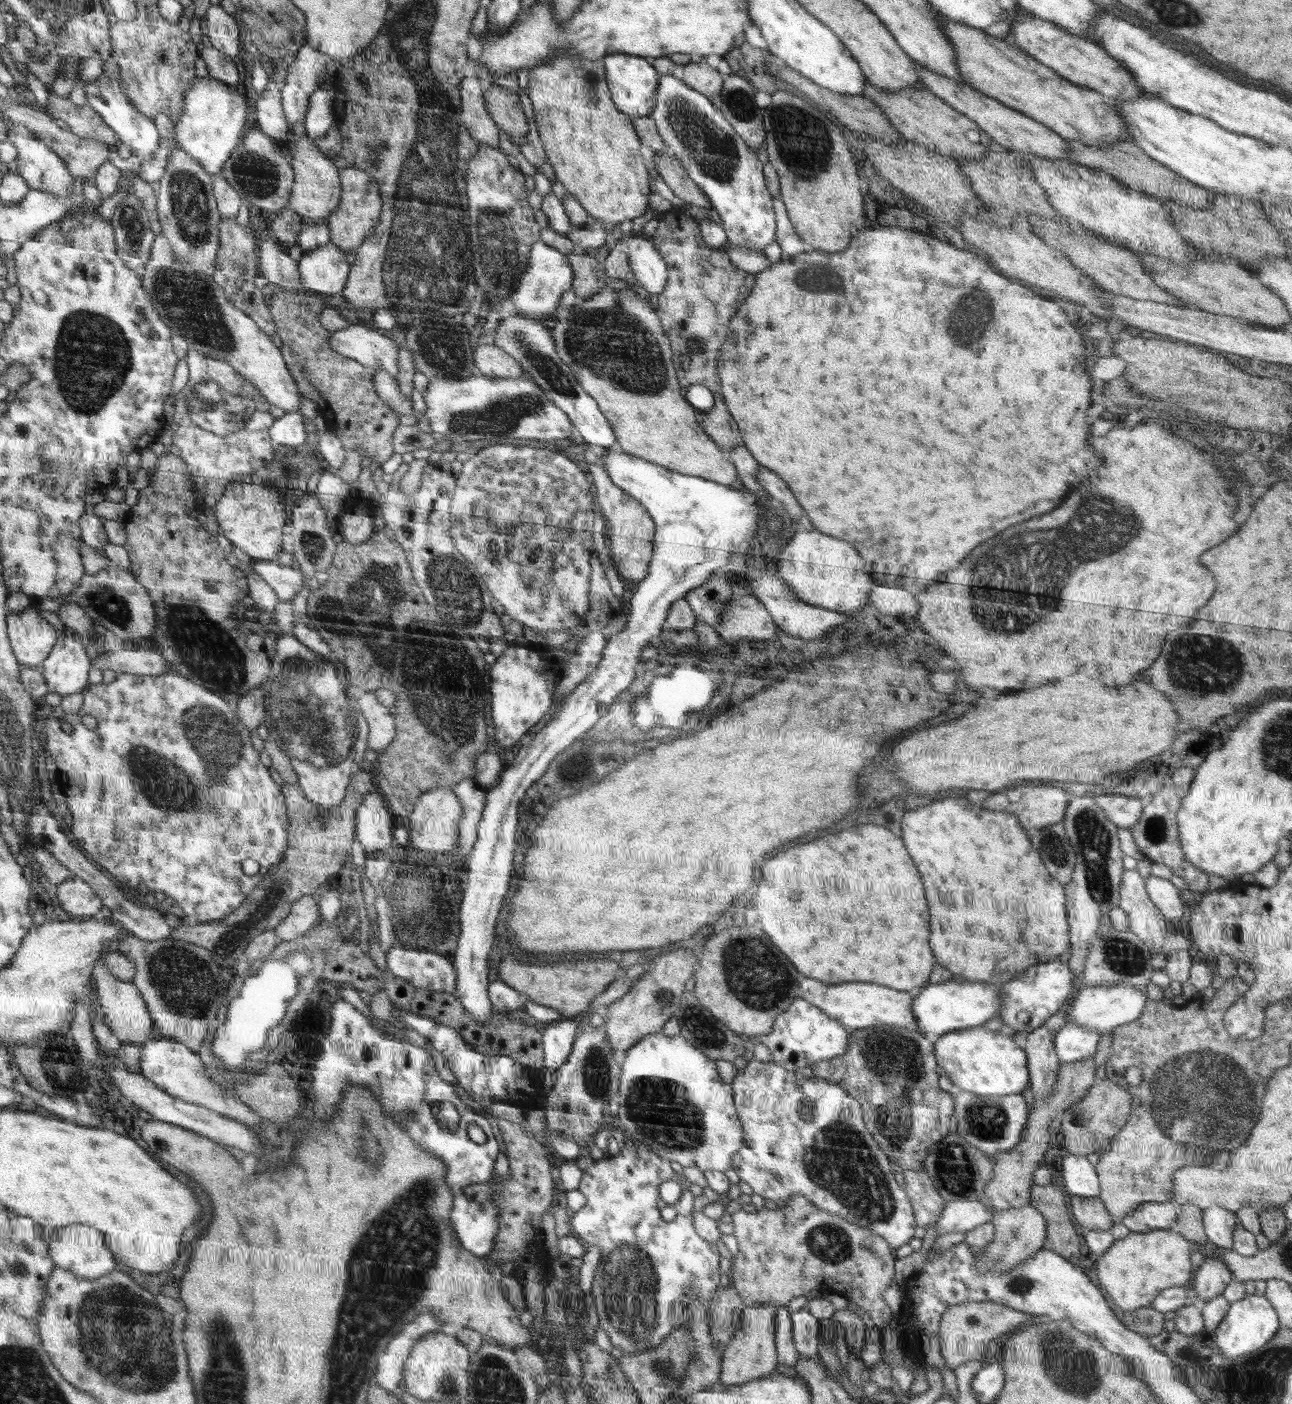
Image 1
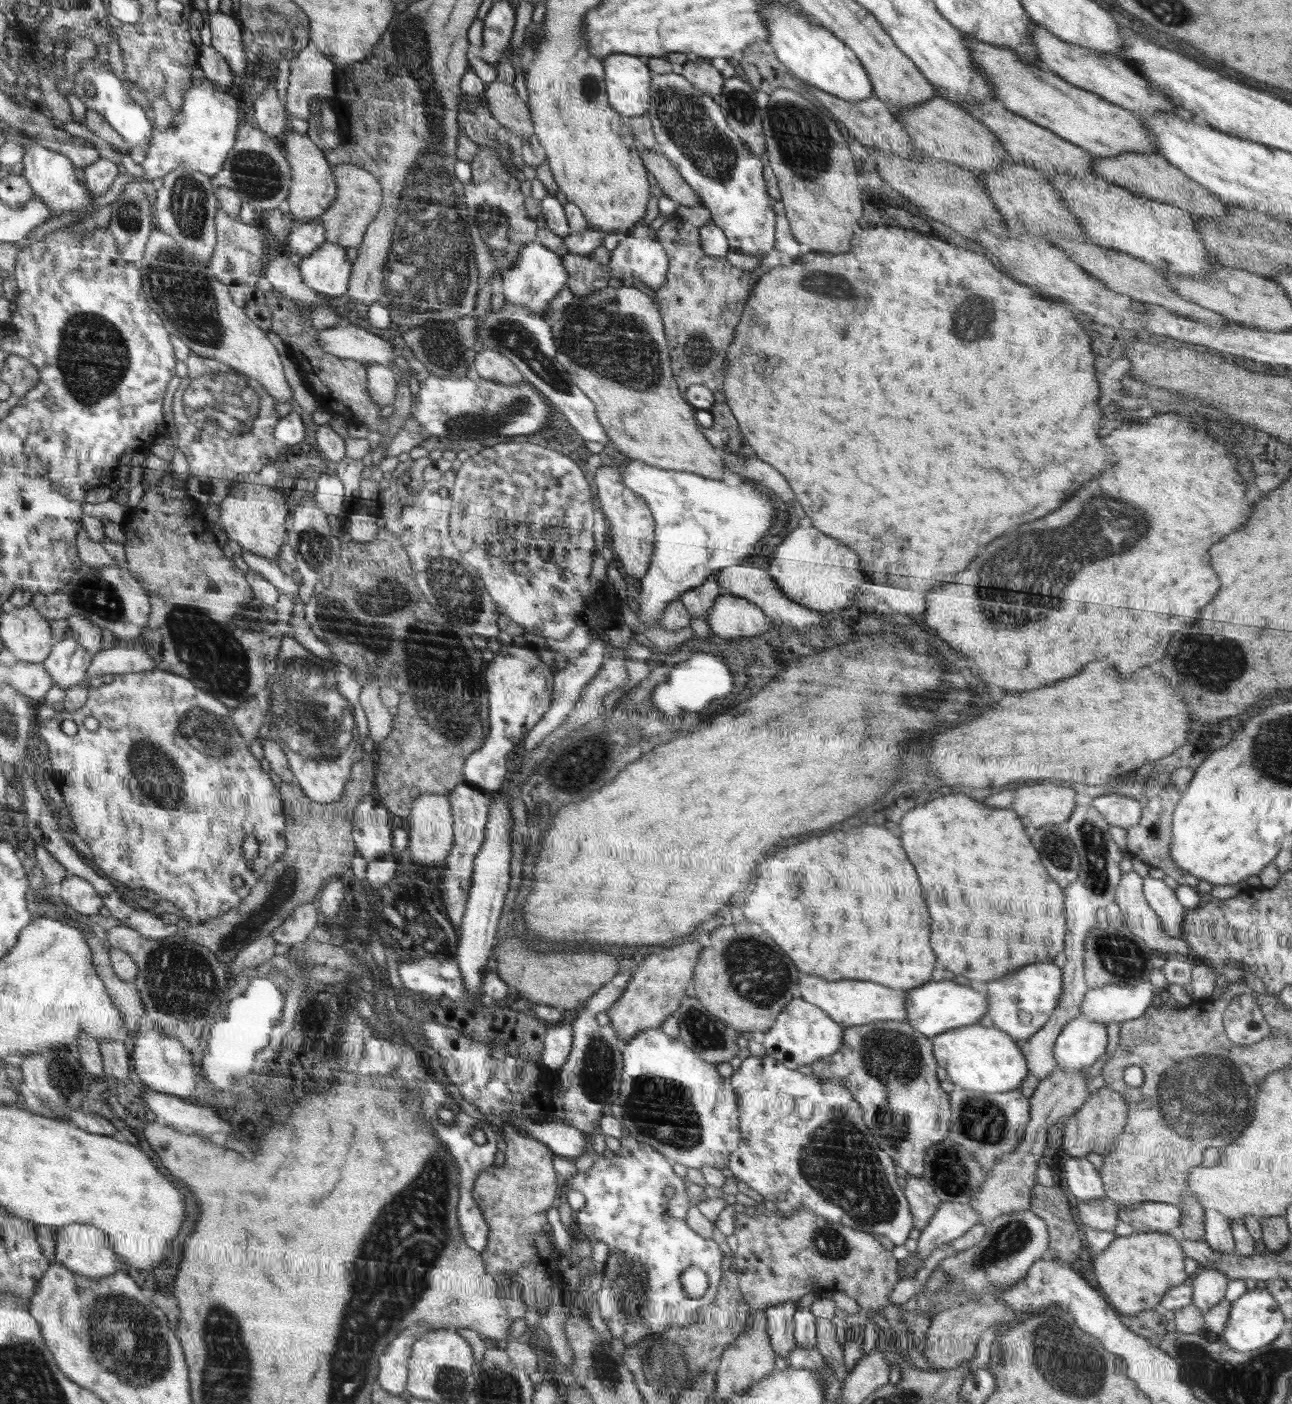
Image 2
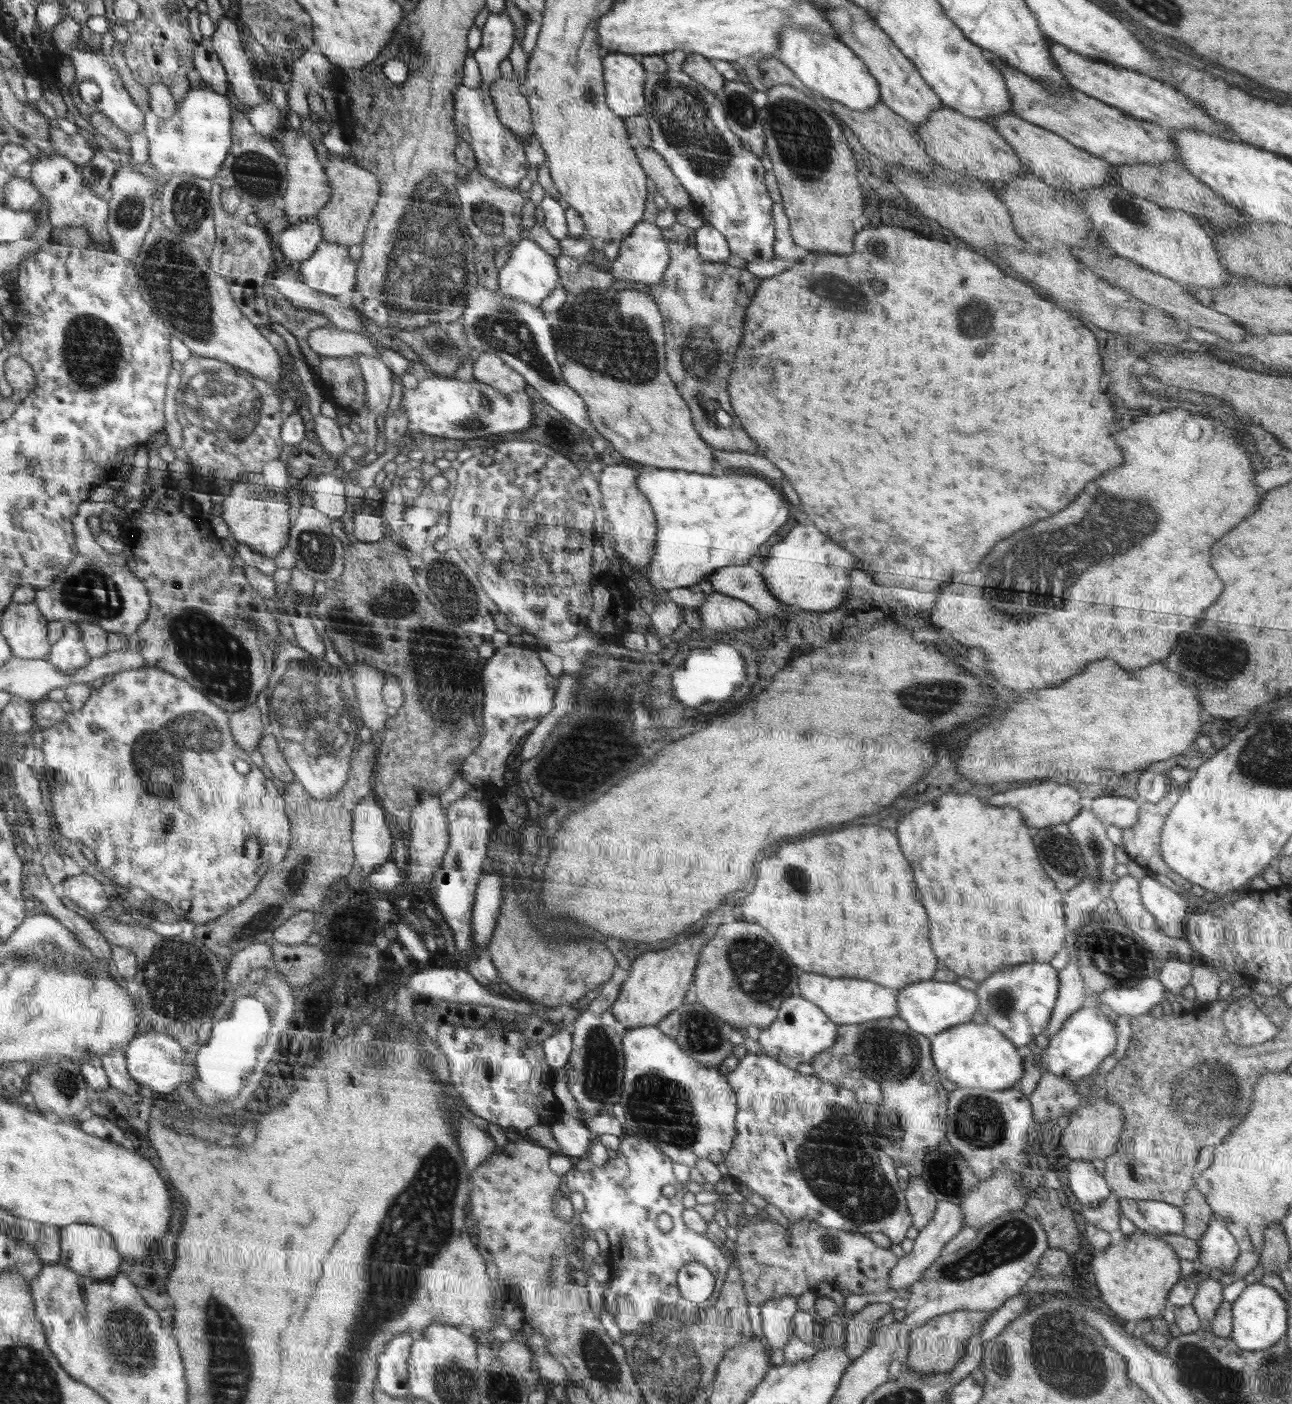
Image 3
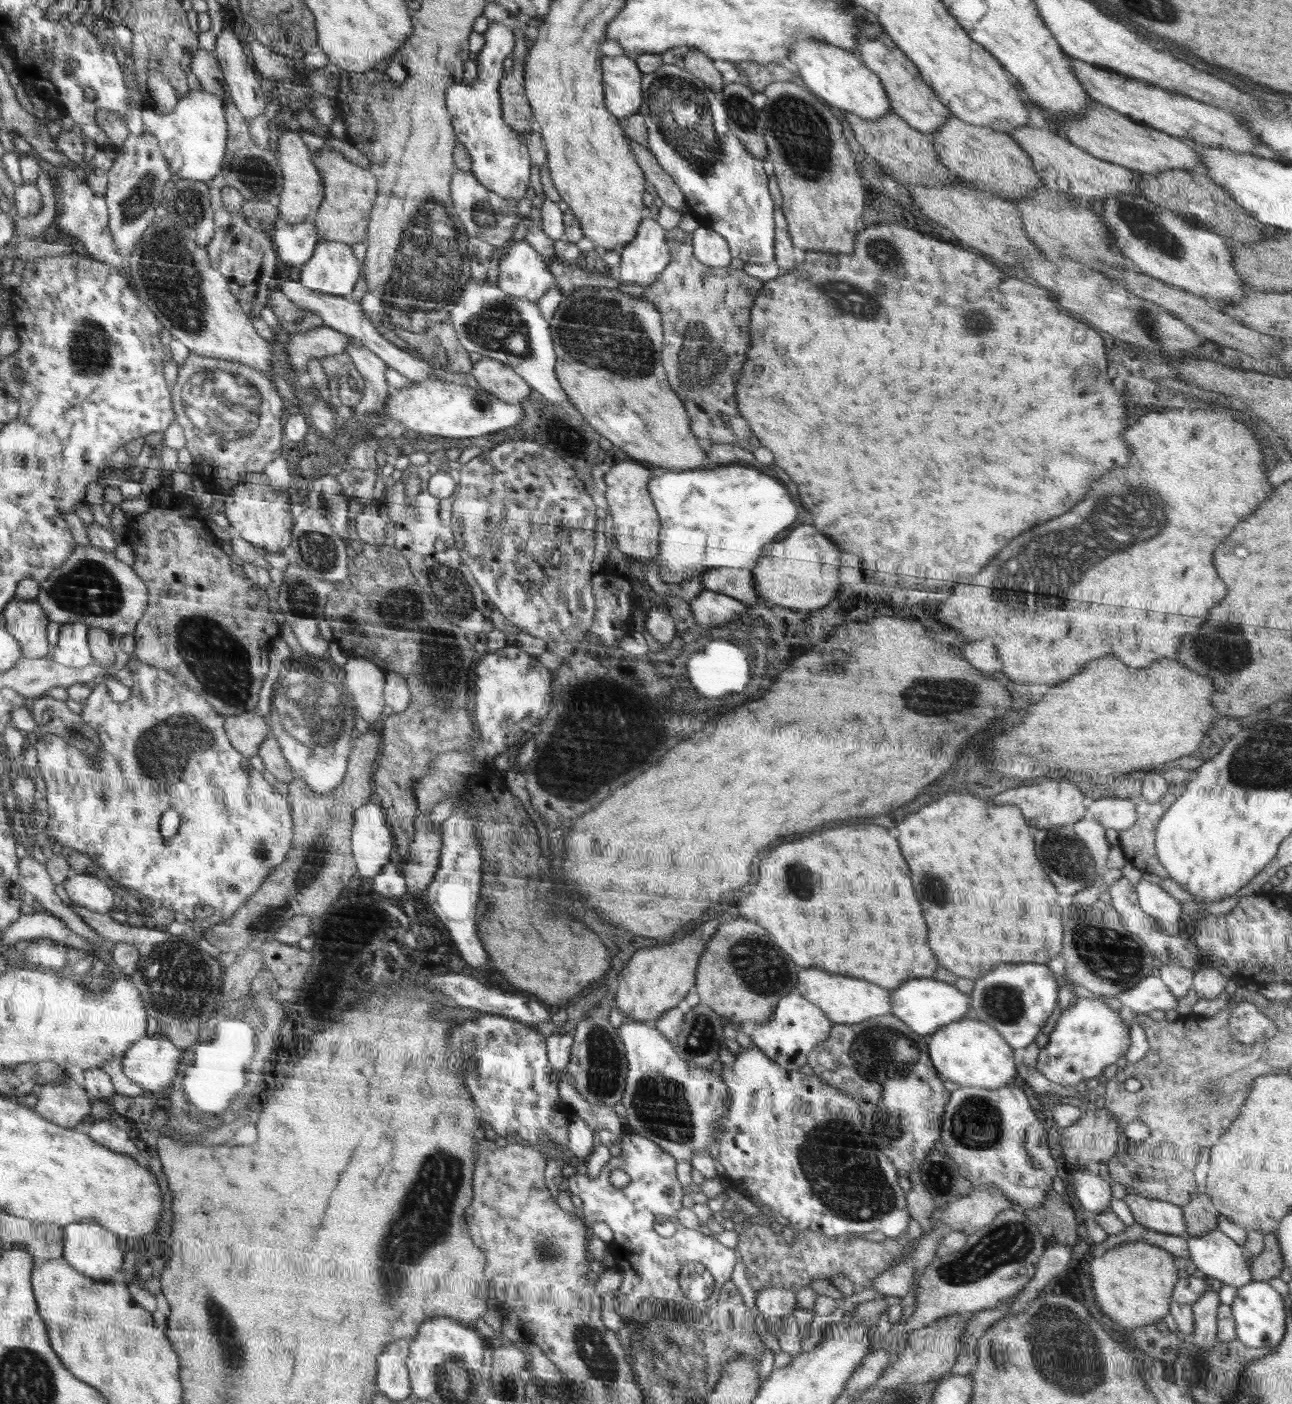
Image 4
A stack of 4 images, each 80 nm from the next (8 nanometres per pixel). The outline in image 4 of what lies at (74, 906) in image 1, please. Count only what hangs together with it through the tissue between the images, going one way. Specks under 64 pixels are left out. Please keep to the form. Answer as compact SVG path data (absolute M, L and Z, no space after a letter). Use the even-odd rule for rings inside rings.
M82 873L67 877L64 881L65 890L72 903L97 913L113 911L114 888L102 880L100 874Z

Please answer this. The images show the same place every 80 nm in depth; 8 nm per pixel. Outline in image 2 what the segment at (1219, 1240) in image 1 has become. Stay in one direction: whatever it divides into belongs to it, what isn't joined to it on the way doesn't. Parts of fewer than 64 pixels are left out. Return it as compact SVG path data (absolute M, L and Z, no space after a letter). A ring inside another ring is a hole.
M1205 1209L1205 1235L1203 1240L1214 1251L1221 1252L1222 1254L1234 1254L1235 1240L1233 1239L1231 1222L1236 1221L1232 1218L1228 1218L1225 1214L1218 1212L1214 1209Z

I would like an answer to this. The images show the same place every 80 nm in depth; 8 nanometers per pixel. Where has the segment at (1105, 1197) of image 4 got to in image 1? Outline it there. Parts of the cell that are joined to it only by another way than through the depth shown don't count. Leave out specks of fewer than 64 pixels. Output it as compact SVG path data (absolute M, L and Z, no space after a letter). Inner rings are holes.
M1066 1154L1058 1179L1070 1195L1098 1197L1100 1186L1095 1166L1084 1156Z

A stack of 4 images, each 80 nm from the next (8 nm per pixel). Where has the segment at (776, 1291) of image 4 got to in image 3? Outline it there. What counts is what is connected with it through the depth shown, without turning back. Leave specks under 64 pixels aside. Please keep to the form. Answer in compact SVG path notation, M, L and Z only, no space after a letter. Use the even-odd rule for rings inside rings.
M793 1296L769 1298L761 1304L762 1332L772 1350L783 1348L788 1339L794 1335L793 1316L797 1309L796 1299Z

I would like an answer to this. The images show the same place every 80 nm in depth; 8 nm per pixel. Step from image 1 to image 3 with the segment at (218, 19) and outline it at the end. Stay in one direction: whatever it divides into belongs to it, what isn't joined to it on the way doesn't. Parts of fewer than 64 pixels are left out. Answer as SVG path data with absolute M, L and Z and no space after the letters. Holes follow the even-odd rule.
M222 17L210 38L209 45L216 51L228 76L231 96L236 98L238 105L256 107L262 102L262 96L252 78L252 64L242 48L240 30L228 17Z

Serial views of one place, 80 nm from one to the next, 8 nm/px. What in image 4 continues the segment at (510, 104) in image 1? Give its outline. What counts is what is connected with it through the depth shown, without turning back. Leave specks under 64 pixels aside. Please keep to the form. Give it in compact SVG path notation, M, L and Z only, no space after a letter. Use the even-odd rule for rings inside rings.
M510 14L508 19L510 27L514 30L515 48L511 54L513 67L503 75L500 82L499 96L502 100L503 118L510 123L513 130L526 133L530 130L532 122L531 104L528 104L524 96L522 76L525 76L525 59L528 53L526 19L521 19Z

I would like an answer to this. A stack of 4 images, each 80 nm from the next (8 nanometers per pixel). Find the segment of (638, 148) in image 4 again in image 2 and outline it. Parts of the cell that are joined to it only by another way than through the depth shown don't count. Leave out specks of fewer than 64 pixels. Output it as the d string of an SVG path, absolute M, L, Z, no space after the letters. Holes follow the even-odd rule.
M644 150L642 154L647 169L651 171L664 196L684 206L696 207L701 204L699 196L688 186L673 162L657 150Z

